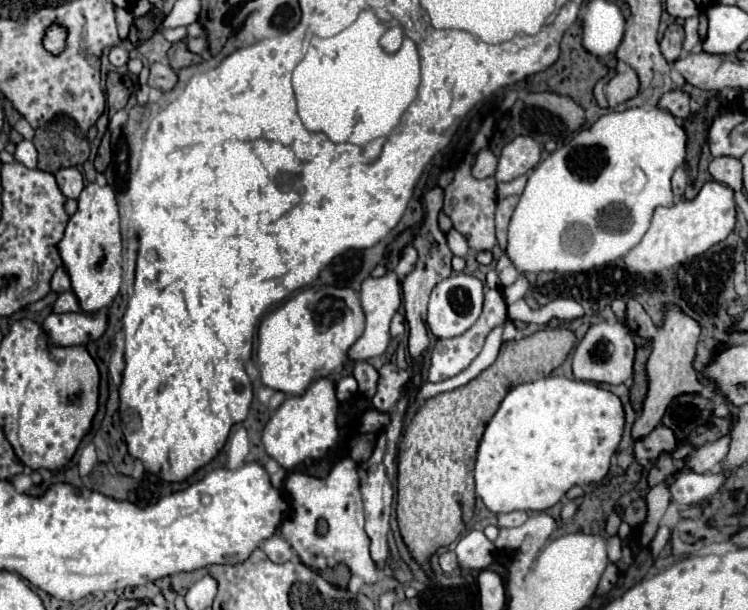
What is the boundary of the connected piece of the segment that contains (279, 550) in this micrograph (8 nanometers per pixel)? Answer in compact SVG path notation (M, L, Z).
M272 535L272 537L264 539L260 547L264 549L264 553L266 553L274 563L286 563L286 561L294 559L292 547L290 547L280 535Z

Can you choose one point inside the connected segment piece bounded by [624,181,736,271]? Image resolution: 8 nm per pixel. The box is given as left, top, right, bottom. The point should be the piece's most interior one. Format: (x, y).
(688, 228)

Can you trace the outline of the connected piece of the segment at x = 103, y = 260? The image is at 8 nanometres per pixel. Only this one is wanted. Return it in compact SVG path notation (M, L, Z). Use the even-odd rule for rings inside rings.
M88 183L80 197L78 209L70 217L64 237L58 243L62 265L70 277L70 289L76 295L82 313L96 313L106 309L120 291L120 227L118 227L118 207L114 191L110 185L100 187L98 183Z

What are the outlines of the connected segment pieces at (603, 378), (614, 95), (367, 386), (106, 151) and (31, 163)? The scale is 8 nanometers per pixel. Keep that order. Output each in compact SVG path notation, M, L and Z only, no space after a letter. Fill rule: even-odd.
M602 321L592 325L576 347L576 359L572 361L574 379L590 383L608 383L608 385L628 383L632 379L632 361L634 361L634 341L628 329L622 323Z
M618 61L616 65L616 75L608 81L606 85L606 99L608 107L616 107L628 99L632 99L640 89L636 71L630 65L624 65L624 61Z
M358 362L354 365L354 379L358 381L358 391L372 399L378 385L378 371L367 362Z
M102 141L100 149L98 149L98 155L96 155L96 171L102 173L106 169L108 161L110 161L110 143Z
M20 141L16 145L16 151L14 151L14 159L18 163L22 163L24 167L28 169L34 169L36 167L36 147L32 145L32 141Z

